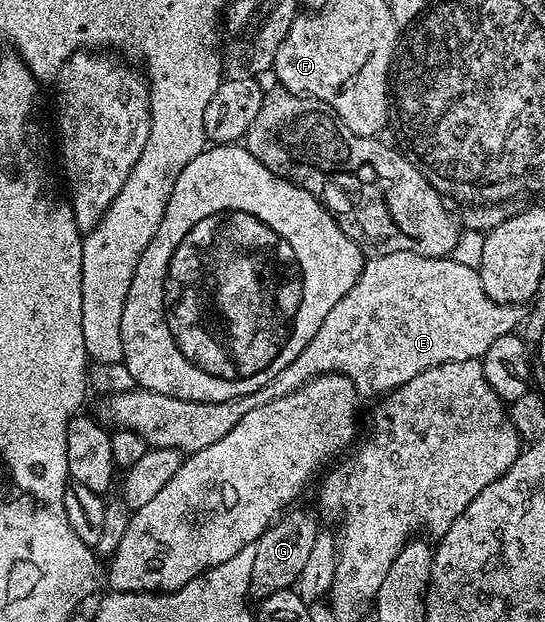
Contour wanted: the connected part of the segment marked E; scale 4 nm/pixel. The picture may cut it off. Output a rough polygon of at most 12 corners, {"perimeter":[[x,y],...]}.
{"perimeter":[[364,261],[299,358],[227,402],[135,387],[99,416],[149,448],[215,446],[256,407],[337,372],[381,398],[516,333],[481,273]]}

